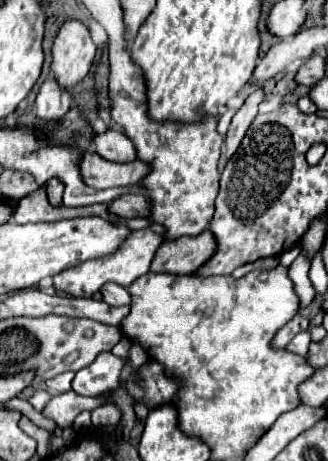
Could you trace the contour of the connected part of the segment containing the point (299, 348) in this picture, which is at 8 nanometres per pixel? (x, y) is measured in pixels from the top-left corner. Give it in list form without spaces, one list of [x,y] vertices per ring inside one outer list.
[[[299,334],[297,338],[293,338],[293,342],[287,346],[287,350],[293,352],[293,354],[299,354],[299,356],[305,356],[309,342],[311,342],[311,340],[307,338],[307,334]]]

